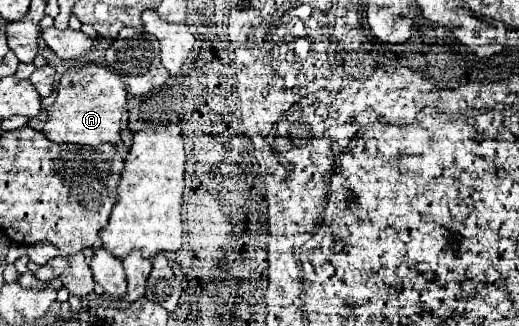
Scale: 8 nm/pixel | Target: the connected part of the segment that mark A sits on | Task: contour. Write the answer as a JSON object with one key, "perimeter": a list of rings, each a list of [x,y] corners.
{"perimeter":[[[96,64],[70,68],[58,82],[58,96],[48,108],[48,122],[44,124],[42,132],[56,144],[116,144],[120,140],[120,118],[126,98],[128,92],[124,82],[110,68]]]}

